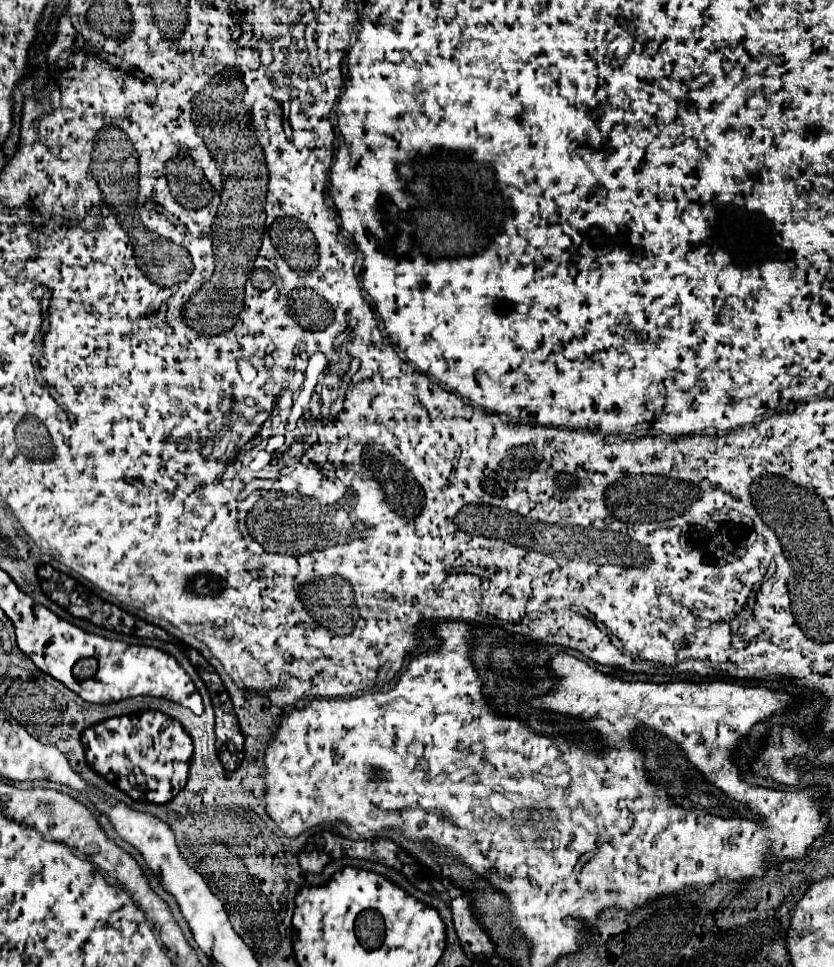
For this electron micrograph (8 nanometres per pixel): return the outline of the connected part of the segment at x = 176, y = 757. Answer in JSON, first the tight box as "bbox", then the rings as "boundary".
{"bbox":[81,711,193,805],"boundary":[[[139,711],[133,715],[105,719],[89,727],[81,735],[81,741],[89,767],[119,787],[133,801],[163,805],[187,783],[193,743],[185,735],[185,729],[161,711]]]}

